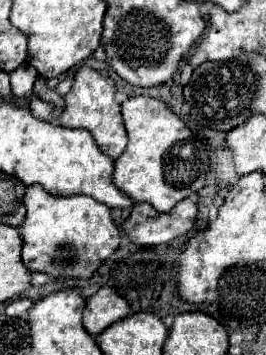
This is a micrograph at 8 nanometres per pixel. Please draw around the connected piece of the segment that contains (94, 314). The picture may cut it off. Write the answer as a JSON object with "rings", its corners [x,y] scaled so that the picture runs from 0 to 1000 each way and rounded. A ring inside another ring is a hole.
{"rings":[[[383,806],[361,828],[323,839],[308,918],[331,941],[368,946],[391,924],[474,896],[489,879],[489,856],[459,834],[444,834],[414,806]]]}

